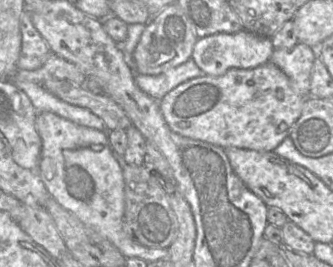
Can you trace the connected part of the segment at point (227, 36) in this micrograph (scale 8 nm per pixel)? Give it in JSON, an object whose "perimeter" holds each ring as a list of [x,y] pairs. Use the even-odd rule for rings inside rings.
{"perimeter":[[[243,29],[237,33],[216,33],[198,38],[192,59],[204,75],[221,76],[231,68],[253,69],[267,63],[274,49],[270,38]]]}

